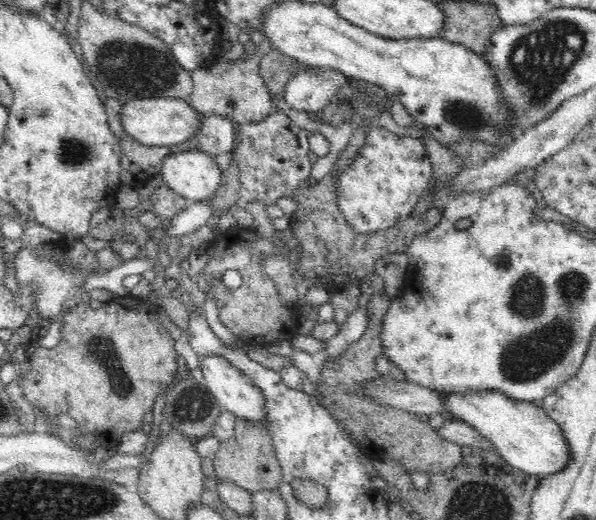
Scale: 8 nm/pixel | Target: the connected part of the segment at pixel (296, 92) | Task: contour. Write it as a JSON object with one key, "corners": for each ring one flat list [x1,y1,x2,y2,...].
{"corners":[[317,68,317,72,311,74,298,74,293,76,284,87,284,99,287,105,295,111,318,112,325,107,331,97,343,88,348,78,339,71,329,68]]}

